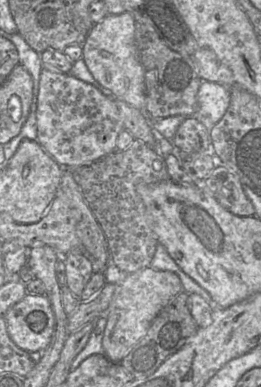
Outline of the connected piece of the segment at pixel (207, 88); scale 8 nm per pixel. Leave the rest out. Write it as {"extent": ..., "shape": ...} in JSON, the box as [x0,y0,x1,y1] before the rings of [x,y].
{"extent":[192,81,230,130],"shape":[[[202,81],[197,94],[197,110],[192,117],[210,130],[224,116],[230,105],[230,88],[215,82]]]}

